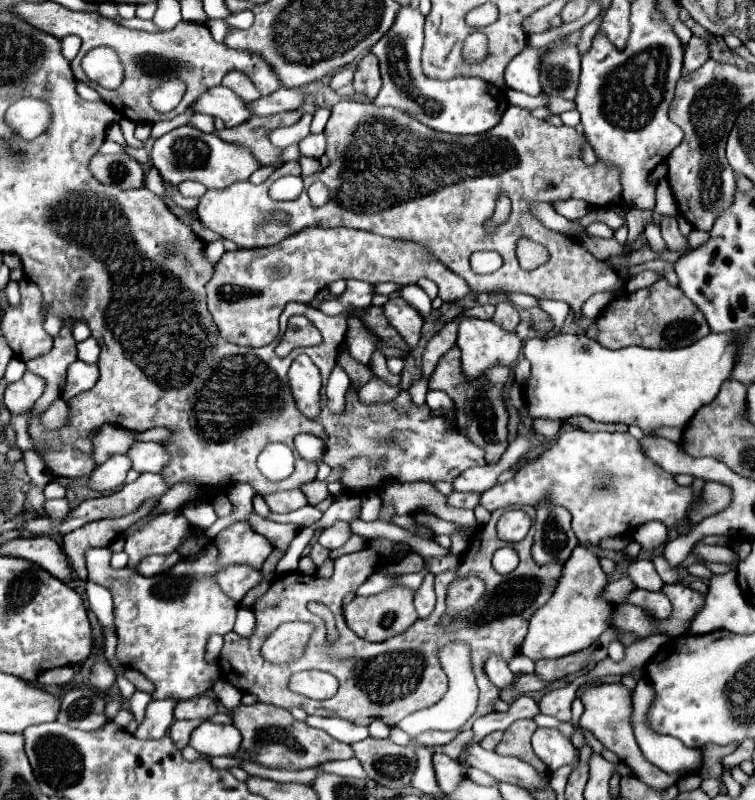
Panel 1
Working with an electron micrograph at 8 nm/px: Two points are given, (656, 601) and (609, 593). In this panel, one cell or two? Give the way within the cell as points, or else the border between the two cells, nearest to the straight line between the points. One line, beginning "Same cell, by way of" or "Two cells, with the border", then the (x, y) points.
Two cells, with the border (627, 603), (626, 600), (628, 599), (628, 596), (634, 590), (637, 590), (637, 588)

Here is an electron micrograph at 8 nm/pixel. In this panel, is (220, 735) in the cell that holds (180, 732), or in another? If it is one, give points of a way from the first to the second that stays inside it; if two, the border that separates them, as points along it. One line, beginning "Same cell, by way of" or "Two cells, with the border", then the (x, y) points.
Two cells, with the border (189, 745), (192, 732), (198, 726), (200, 726), (200, 724), (203, 724), (205, 720)

